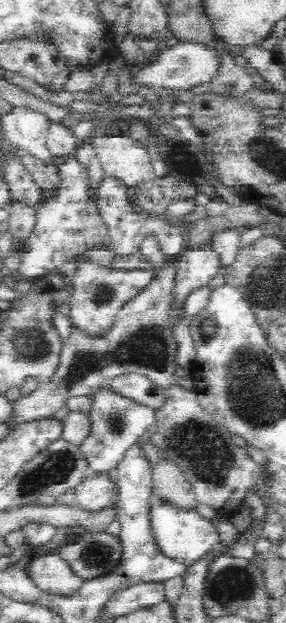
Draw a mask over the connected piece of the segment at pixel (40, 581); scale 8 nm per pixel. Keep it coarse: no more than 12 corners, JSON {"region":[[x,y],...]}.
{"region":[[58,553],[32,555],[40,591],[71,596],[84,583]]}

